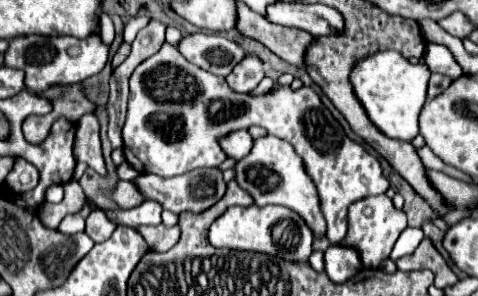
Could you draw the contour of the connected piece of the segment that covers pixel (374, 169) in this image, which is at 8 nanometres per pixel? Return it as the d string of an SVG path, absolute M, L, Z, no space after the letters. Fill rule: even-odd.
M168 42L158 54L144 60L130 78L128 116L122 132L124 156L138 172L164 178L194 168L216 168L226 160L218 138L240 128L250 128L252 124L286 140L300 154L304 170L318 190L320 210L328 226L326 236L332 244L338 244L346 236L348 206L366 196L384 194L390 186L380 162L344 134L342 126L312 88L302 86L294 92L284 86L262 96L238 94L226 84L226 78L220 82L220 76L190 64Z

